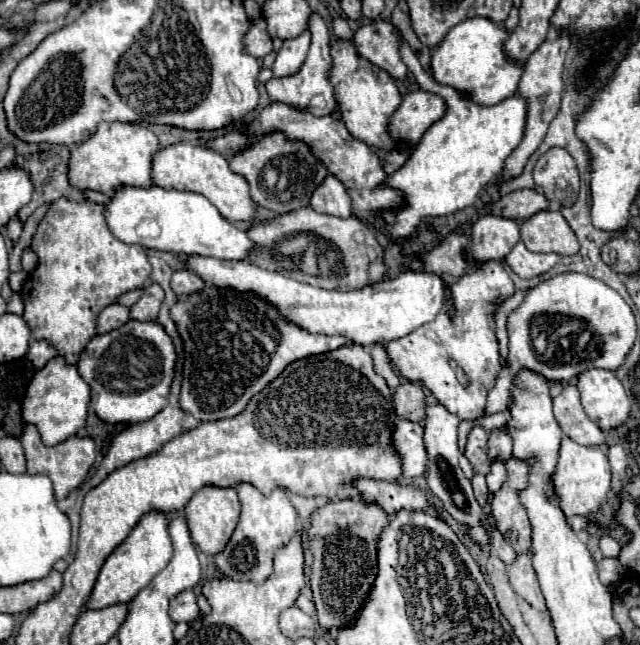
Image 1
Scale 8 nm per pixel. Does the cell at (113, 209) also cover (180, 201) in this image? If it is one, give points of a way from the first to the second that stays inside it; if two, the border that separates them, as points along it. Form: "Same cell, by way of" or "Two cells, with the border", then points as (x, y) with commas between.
Same cell, by way of (144, 196)

